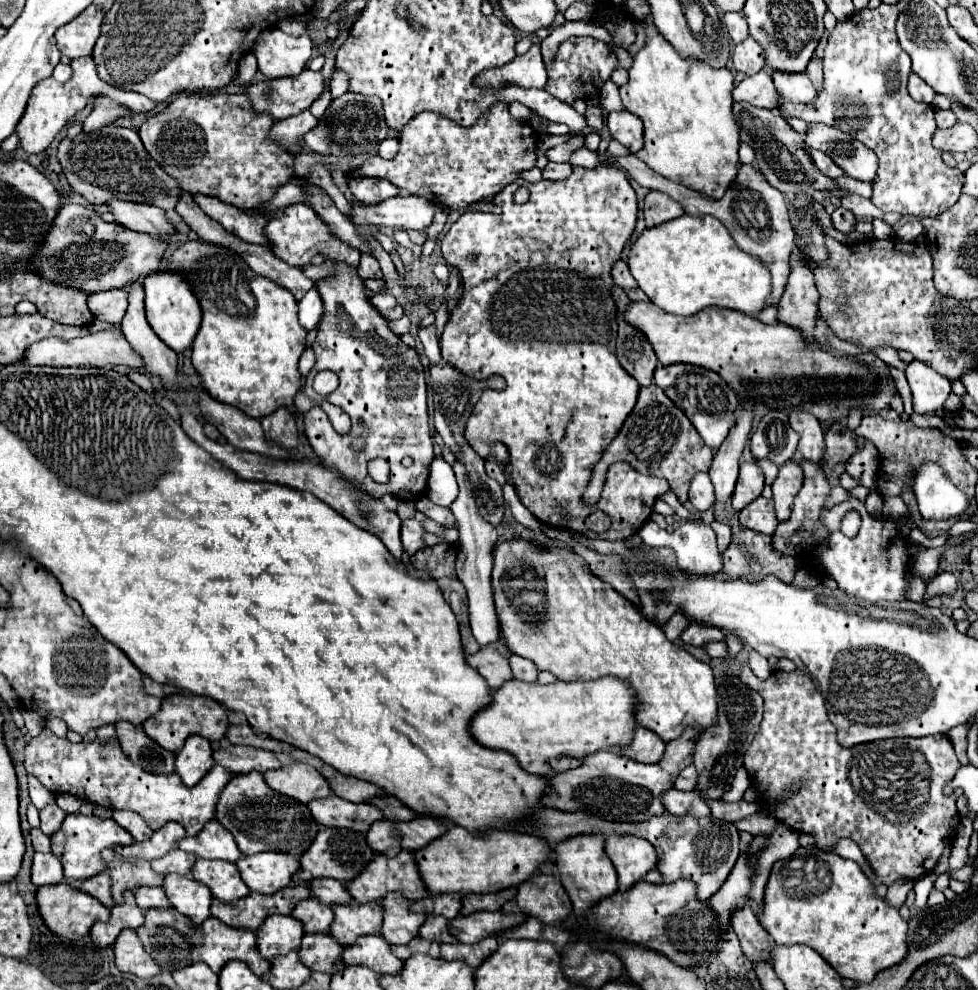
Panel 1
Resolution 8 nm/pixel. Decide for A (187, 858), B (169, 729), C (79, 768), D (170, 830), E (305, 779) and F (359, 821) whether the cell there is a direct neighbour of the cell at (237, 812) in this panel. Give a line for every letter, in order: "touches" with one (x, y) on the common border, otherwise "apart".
A: apart
B: apart
C: touches (220, 794)
D: apart
E: touches (280, 792)
F: touches (312, 815)

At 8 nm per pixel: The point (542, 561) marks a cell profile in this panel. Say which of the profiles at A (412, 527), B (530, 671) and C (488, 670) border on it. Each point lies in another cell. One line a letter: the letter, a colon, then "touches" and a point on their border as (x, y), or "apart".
A: apart
B: touches (526, 658)
C: touches (506, 644)

